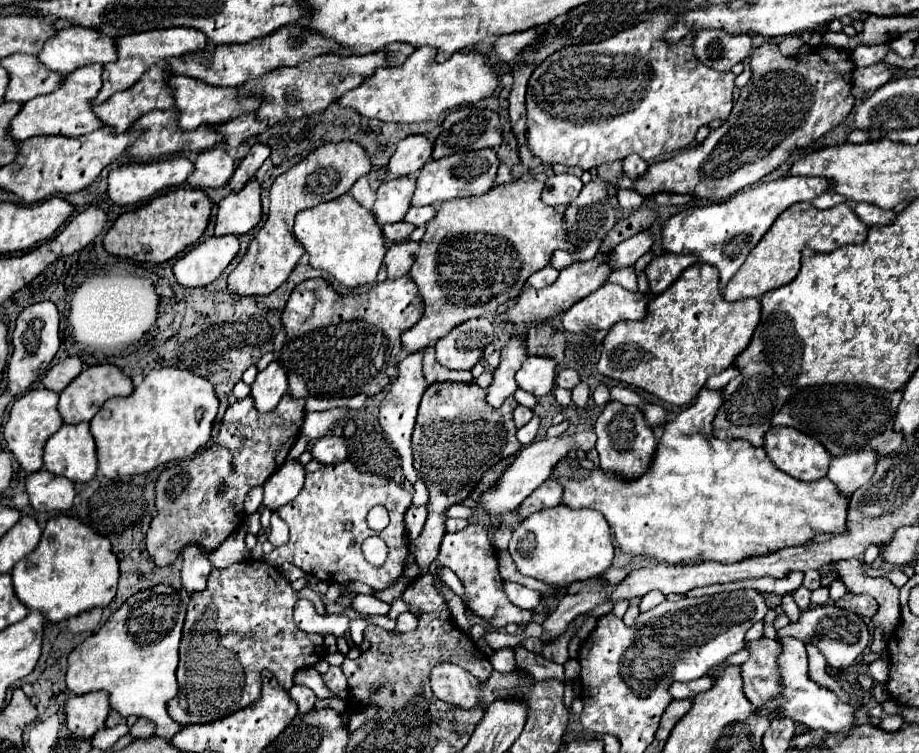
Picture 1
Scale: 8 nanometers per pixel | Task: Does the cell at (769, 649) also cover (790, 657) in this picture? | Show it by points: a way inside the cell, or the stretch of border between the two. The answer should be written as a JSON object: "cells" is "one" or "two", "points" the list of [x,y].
{"cells":"two","points":[[755,708],[761,709],[766,704],[766,701],[775,699],[775,696],[781,693],[782,686],[777,658],[781,655],[782,648],[778,639]]}

